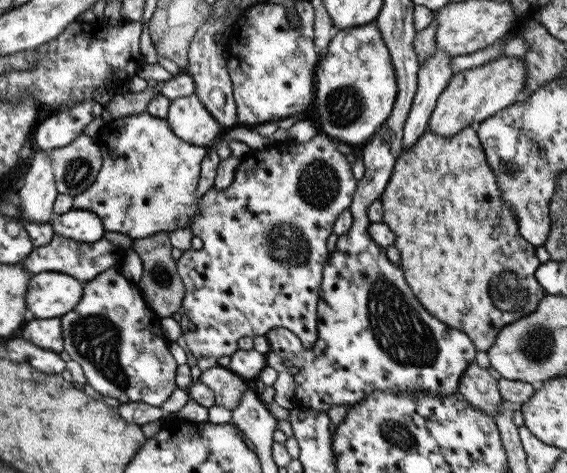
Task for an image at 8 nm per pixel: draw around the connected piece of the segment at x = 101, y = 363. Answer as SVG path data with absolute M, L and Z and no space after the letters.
M119 264L95 275L83 285L83 296L74 308L77 314L64 314L60 318L64 350L71 360L82 366L86 384L93 386L102 396L110 396L121 403L143 401L160 407L178 388L176 372L179 365L169 351L170 340L162 331L157 314L146 303L139 286L123 276Z

